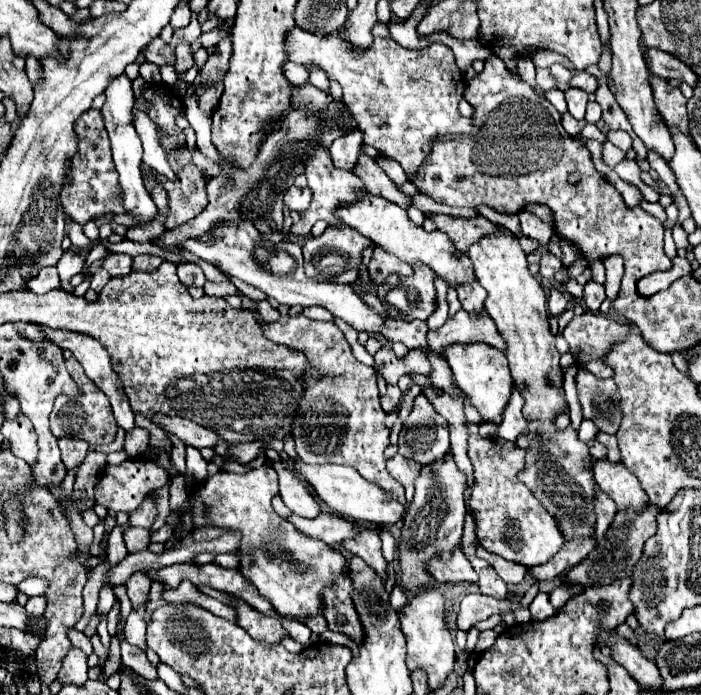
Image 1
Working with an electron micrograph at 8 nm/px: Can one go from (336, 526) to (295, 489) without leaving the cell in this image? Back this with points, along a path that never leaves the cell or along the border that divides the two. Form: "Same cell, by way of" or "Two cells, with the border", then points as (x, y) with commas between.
Two cells, with the border (293, 514), (302, 516), (302, 518), (312, 519), (316, 518), (316, 516), (319, 516), (323, 512), (324, 508)

